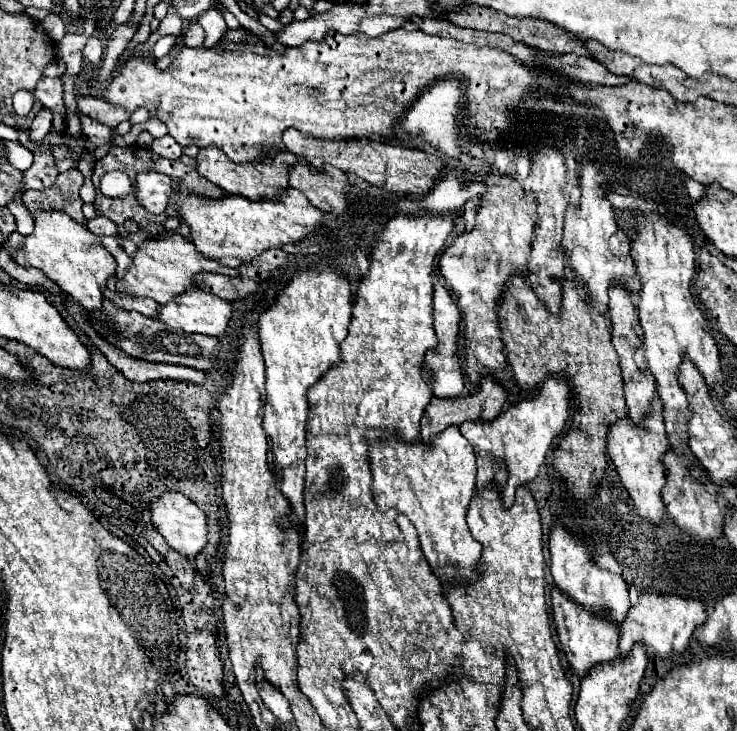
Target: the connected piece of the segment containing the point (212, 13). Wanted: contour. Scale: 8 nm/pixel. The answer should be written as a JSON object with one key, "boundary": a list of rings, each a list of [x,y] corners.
{"boundary":[[[213,8],[207,10],[205,14],[201,14],[197,18],[197,22],[205,30],[205,48],[211,48],[213,44],[217,44],[219,38],[227,32],[227,26],[225,26],[223,16],[219,16],[217,10],[213,10]]]}

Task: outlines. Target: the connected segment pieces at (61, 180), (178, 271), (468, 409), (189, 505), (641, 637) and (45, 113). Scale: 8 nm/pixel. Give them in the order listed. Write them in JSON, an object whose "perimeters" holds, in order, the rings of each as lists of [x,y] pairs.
{"perimeters":[[[[71,168],[65,174],[59,174],[57,182],[49,190],[29,190],[23,194],[23,204],[31,214],[37,212],[49,212],[59,210],[69,214],[75,222],[87,224],[87,218],[81,212],[83,200],[79,196],[79,190],[83,186],[83,174],[77,168]]],[[[167,234],[165,238],[139,244],[139,250],[133,256],[129,270],[125,272],[123,280],[117,282],[117,290],[123,294],[139,296],[139,298],[153,298],[157,304],[167,304],[169,300],[177,298],[177,294],[187,292],[193,286],[197,286],[195,282],[201,272],[217,272],[217,274],[225,274],[231,278],[239,276],[237,270],[199,254],[195,244],[185,240],[181,234]]],[[[483,376],[481,378],[475,394],[459,396],[457,400],[439,400],[439,398],[433,396],[429,406],[423,412],[423,418],[421,418],[421,442],[423,444],[431,444],[433,436],[437,436],[439,432],[443,432],[449,426],[459,426],[459,424],[463,424],[467,420],[469,422],[489,422],[489,420],[495,420],[501,414],[505,400],[507,400],[505,390],[499,384],[495,384],[491,376]]],[[[173,490],[165,492],[161,498],[157,498],[153,502],[147,502],[143,498],[141,498],[141,502],[147,504],[147,508],[151,512],[151,524],[173,550],[177,550],[179,554],[183,554],[187,558],[195,558],[199,552],[205,550],[207,534],[209,534],[209,522],[207,522],[209,518],[195,502],[191,502],[187,496],[173,492]]],[[[643,592],[639,596],[639,602],[629,608],[629,614],[625,618],[625,624],[621,626],[619,632],[619,654],[621,658],[627,658],[629,652],[633,650],[635,644],[645,644],[649,656],[657,658],[673,658],[679,656],[681,652],[687,650],[689,640],[693,632],[703,626],[707,620],[703,604],[699,600],[685,600],[675,594],[653,594],[653,592]]],[[[41,108],[41,112],[35,116],[35,120],[31,124],[31,136],[29,138],[35,142],[41,142],[49,134],[51,126],[53,126],[53,110]]]]}

